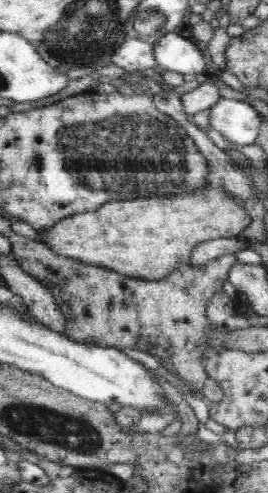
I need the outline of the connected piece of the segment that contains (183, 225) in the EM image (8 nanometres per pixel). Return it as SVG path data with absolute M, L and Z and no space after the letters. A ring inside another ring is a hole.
M224 187L201 188L185 194L175 194L159 198L140 198L111 201L97 210L62 218L51 228L42 231L45 243L53 253L69 259L81 260L87 264L105 267L128 277L147 280L164 279L170 272L187 265L193 247L200 242L218 238L238 238L247 228L250 218L243 209L243 200L236 198Z

